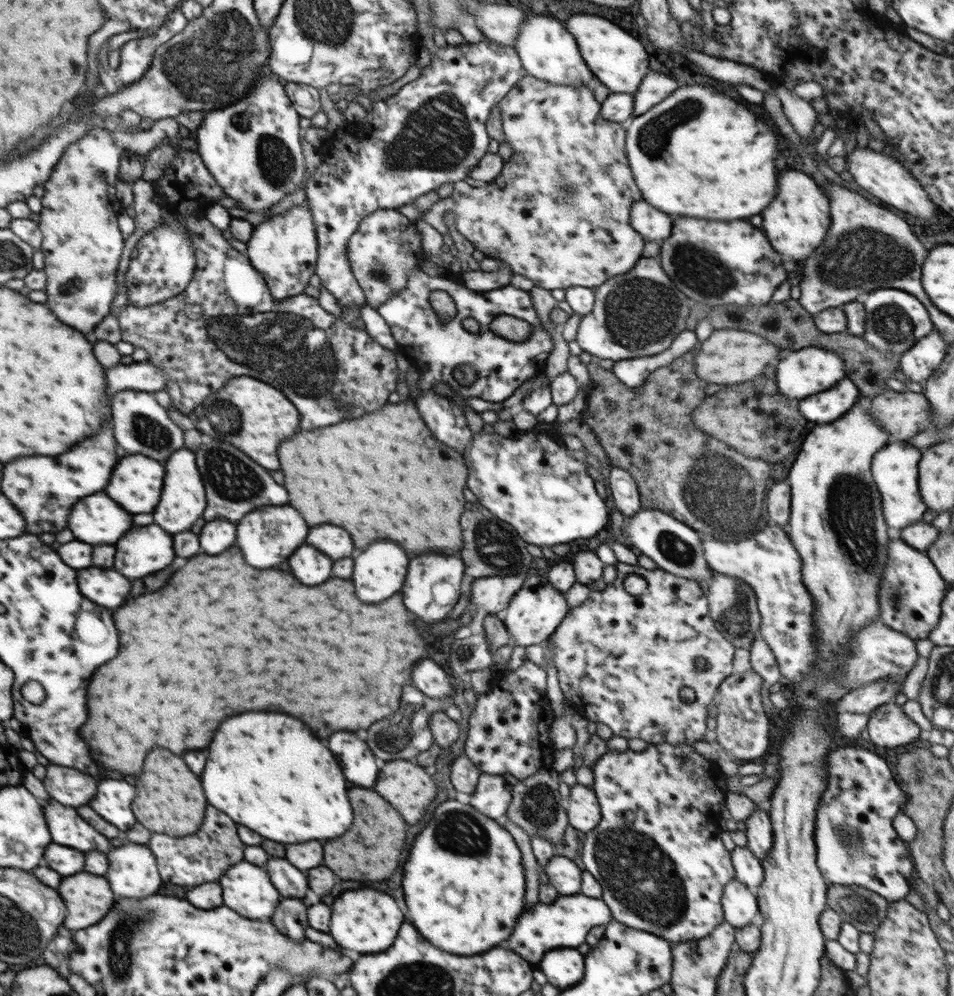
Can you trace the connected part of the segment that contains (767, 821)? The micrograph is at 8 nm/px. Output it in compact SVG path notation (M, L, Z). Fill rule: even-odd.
M762 806L756 807L746 821L747 847L762 860L773 845L773 826L771 816Z

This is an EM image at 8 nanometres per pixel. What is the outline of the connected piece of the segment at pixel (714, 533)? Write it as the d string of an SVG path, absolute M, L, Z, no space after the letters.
M696 345L690 352L684 354L681 360L671 362L668 366L663 366L650 373L642 386L633 389L626 386L614 372L602 368L599 365L598 359L590 361L587 365L590 379L586 391L587 406L580 418L596 434L597 439L611 460L611 466L627 470L636 479L637 485L639 486L642 508L646 508L646 510L661 510L666 514L672 515L674 518L679 519L680 522L686 524L686 526L691 526L703 538L728 538L728 530L732 530L732 534L748 534L748 530L752 530L752 526L756 526L756 522L760 522L760 514L763 518L769 519L767 494L770 489L768 482L772 482L772 466L770 466L769 462L761 458L746 457L736 449L729 447L726 443L722 443L718 439L712 438L712 436L708 436L704 432L700 432L698 427L693 423L693 411L707 397L706 387L708 383L702 380L695 371L695 356L700 349L701 345Z

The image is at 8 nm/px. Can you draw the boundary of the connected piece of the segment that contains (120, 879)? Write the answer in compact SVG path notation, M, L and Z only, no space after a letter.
M124 844L110 850L108 860L108 882L120 898L146 898L162 886L154 854L146 846Z

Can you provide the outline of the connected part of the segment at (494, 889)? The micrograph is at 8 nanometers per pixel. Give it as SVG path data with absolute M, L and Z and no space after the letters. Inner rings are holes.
M448 800L434 810L432 822L424 828L424 834L420 832L404 864L402 884L404 902L410 910L416 930L436 948L450 954L472 956L502 945L502 940L505 944L506 938L512 934L516 918L524 912L526 874L516 841L506 828L474 809L470 803L460 804L456 800ZM458 852L466 854L468 868L466 864L458 864Z

